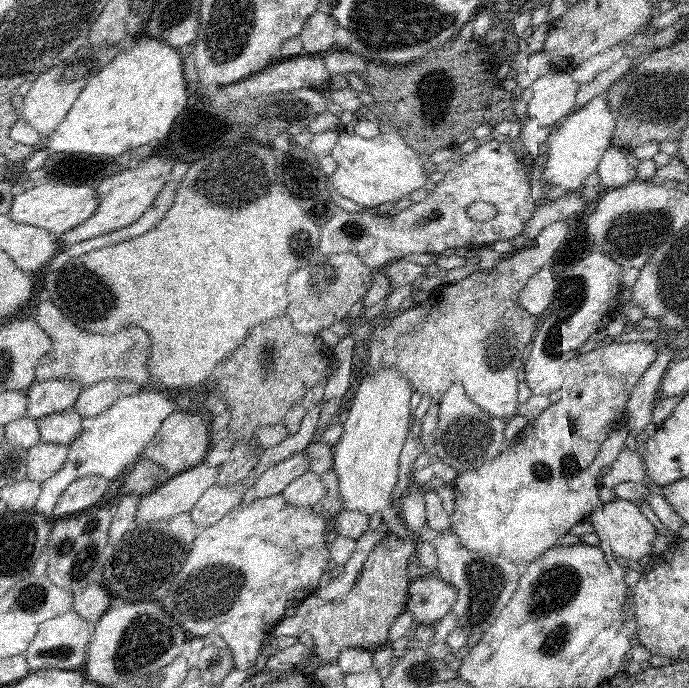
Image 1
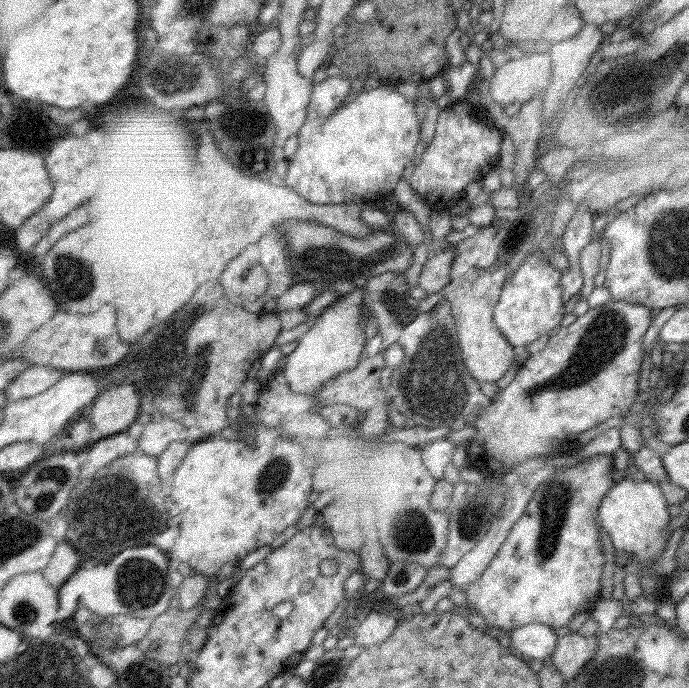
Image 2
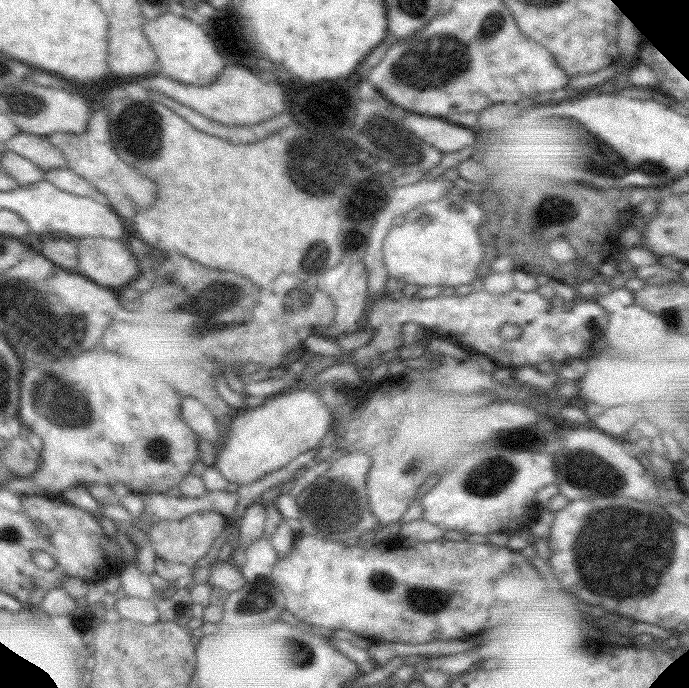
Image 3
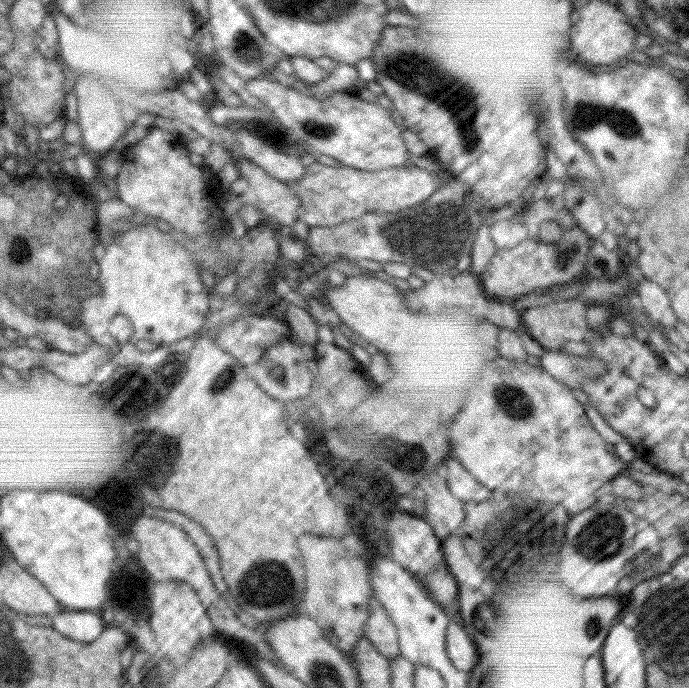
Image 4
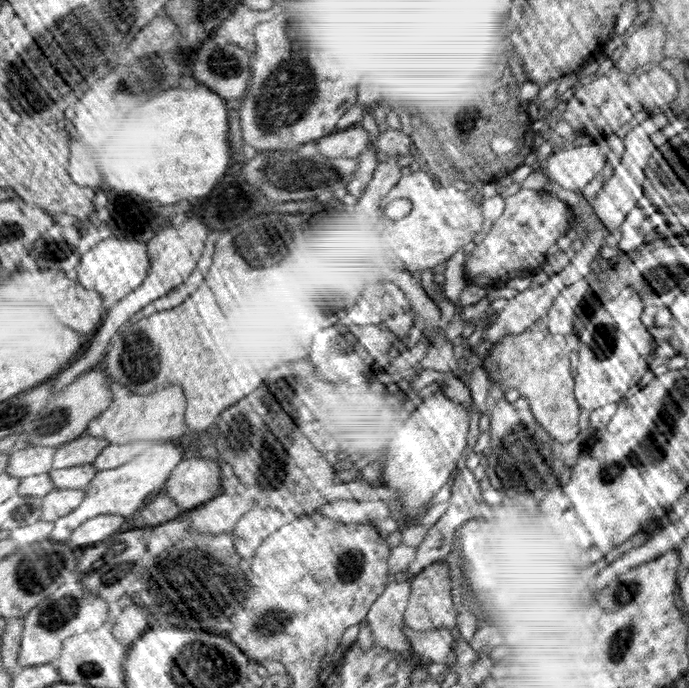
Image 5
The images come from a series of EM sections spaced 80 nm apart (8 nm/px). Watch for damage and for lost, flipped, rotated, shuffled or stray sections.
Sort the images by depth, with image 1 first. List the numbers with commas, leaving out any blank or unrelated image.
1, 3, 5, 4, 2

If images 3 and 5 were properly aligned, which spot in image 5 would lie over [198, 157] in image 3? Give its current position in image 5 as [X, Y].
[186, 327]

